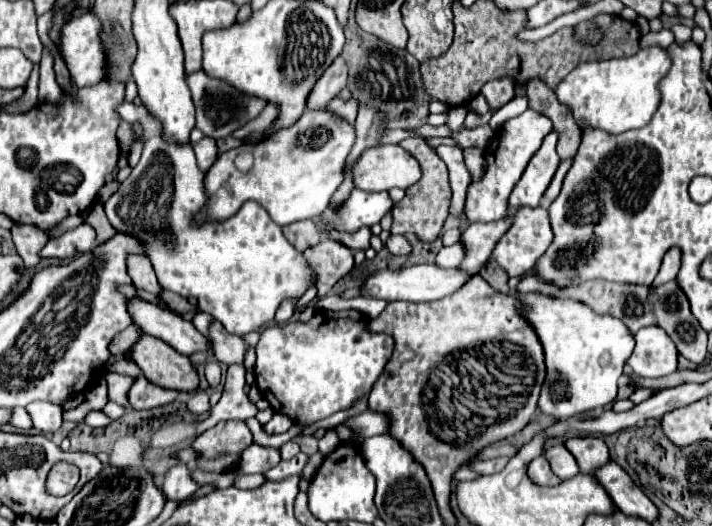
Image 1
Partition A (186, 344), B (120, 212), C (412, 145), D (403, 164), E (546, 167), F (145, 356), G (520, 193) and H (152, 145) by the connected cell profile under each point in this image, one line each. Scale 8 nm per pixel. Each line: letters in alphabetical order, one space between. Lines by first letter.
A
B H
C
D
E G
F

